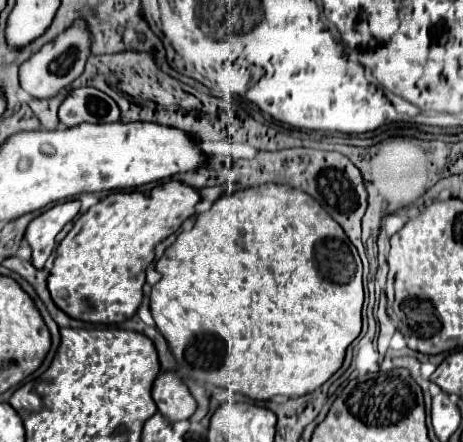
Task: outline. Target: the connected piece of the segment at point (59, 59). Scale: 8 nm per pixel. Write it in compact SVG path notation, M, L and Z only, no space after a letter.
M77 23L77 27L69 27L69 31L63 31L57 39L43 45L19 67L19 85L35 99L55 97L59 89L67 87L83 73L87 57L89 57L89 31L85 29L85 23Z

